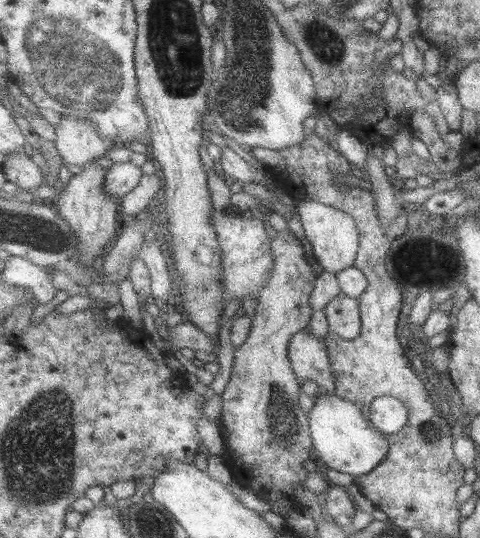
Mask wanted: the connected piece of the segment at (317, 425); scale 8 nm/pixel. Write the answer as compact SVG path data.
M334 391L319 393L313 399L313 405L306 416L316 461L324 469L335 469L354 477L369 473L388 450L383 437L371 427L367 417L362 415L354 403L335 395Z

